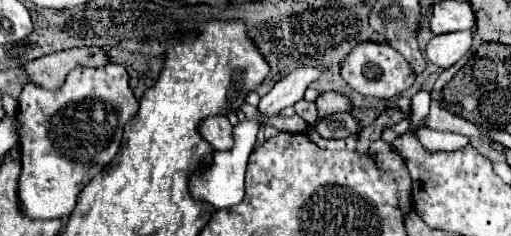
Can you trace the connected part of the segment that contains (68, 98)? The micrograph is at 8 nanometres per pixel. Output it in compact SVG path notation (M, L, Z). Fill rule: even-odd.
M107 64L99 68L75 68L73 72L69 72L65 84L53 92L37 88L35 84L23 84L17 112L17 116L21 116L21 122L25 124L25 128L21 128L23 170L19 178L19 200L23 212L39 220L69 216L77 204L81 188L117 154L123 126L131 116L135 116L137 108L139 102L129 88L129 74L119 64Z

